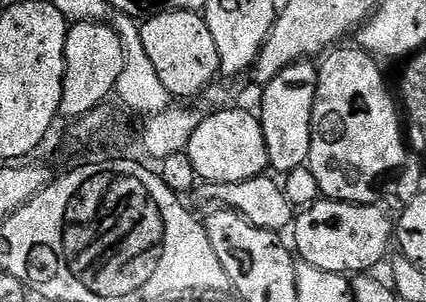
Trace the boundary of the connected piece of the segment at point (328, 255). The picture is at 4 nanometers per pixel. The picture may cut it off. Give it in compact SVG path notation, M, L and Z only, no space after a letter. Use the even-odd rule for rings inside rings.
M319 199L304 214L294 221L296 229L295 252L305 265L318 267L318 271L327 273L342 273L345 275L364 275L372 269L388 253L388 244L394 241L394 221L385 210L378 205L352 205L349 201L330 201Z

